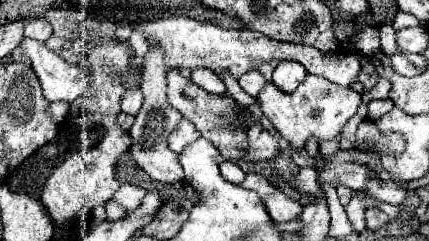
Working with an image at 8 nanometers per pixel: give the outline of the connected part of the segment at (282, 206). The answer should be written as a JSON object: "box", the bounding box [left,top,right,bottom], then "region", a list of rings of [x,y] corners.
{"box":[240,174,302,224],"region":[[[246,174],[246,180],[240,184],[242,188],[248,188],[248,190],[254,190],[258,192],[258,196],[264,200],[266,208],[268,208],[268,214],[272,216],[274,222],[282,224],[282,222],[290,222],[290,220],[296,220],[302,212],[302,206],[288,198],[284,192],[280,192],[278,188],[274,188],[264,176],[260,174]]]}

